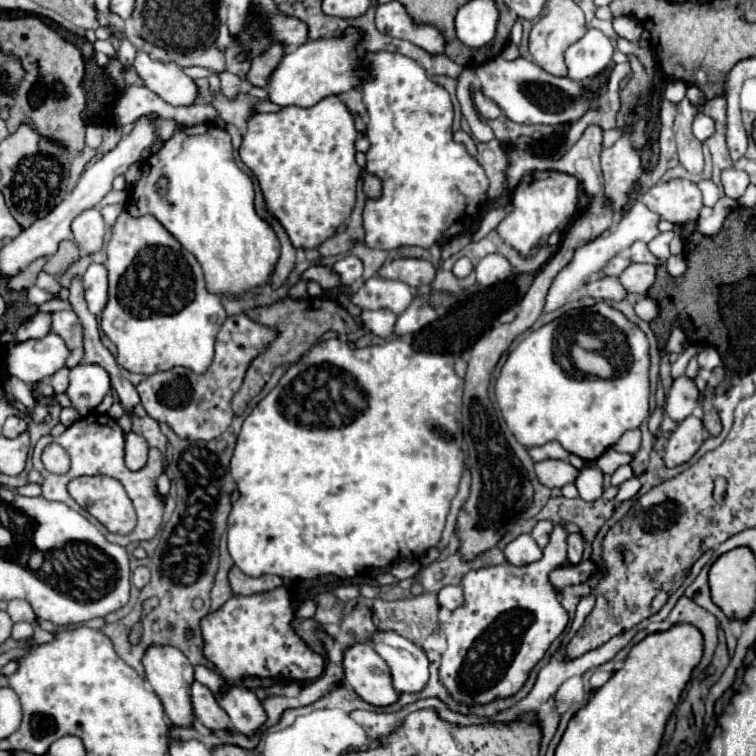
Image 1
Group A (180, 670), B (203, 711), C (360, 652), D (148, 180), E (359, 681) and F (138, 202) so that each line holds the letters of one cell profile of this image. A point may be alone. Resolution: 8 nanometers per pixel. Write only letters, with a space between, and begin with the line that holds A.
A
B
C E
D F

